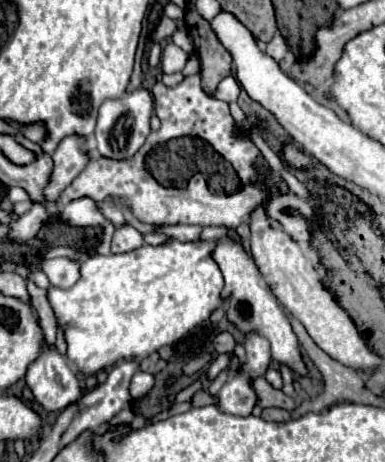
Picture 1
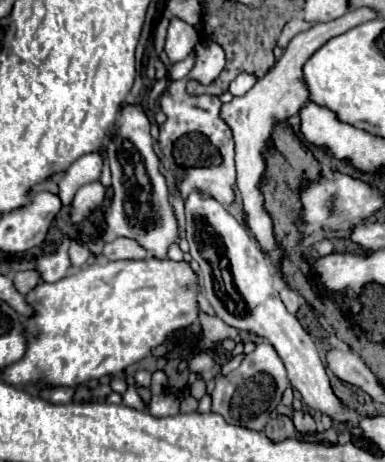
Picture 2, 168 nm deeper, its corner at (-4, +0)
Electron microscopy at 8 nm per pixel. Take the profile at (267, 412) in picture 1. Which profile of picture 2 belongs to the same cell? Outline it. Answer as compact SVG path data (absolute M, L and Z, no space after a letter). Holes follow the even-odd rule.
M278 416L274 420L270 420L264 428L264 434L272 440L272 442L282 442L286 438L294 438L296 436L296 430L294 430L294 424L288 416Z

